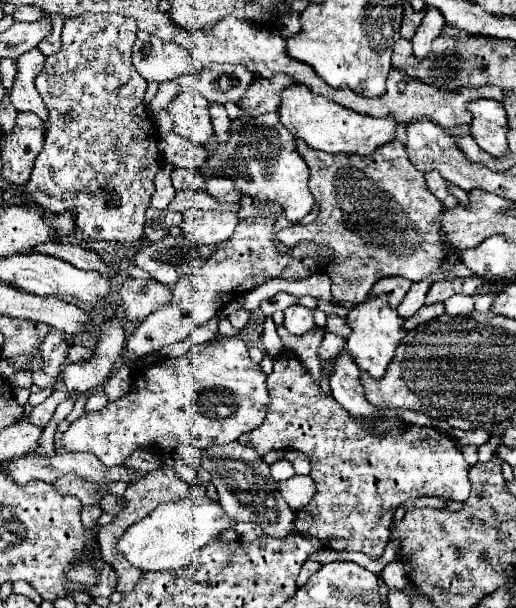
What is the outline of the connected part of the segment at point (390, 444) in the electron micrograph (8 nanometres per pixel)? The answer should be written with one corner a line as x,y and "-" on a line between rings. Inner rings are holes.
282,352
280,356
276,356
274,370
266,382
272,398
272,404
266,410
266,418
262,426
254,428
248,434
242,434
238,442
246,448
256,450
260,456
264,456
270,450
294,448
310,458
316,494
310,500
310,504
296,510
294,530
298,534
312,534
320,538
320,542
324,542
326,548
332,550
354,550
364,552
372,558
380,558
386,540
390,538
388,528
394,520
394,512
404,502
420,496
440,496
456,502
468,500
470,466
464,460
460,448
452,442
452,438
446,432
440,432
430,426
402,426
400,430
390,430
386,434
372,434
368,428
364,430
352,418
348,418
348,412
330,394
322,392
320,384
312,380
308,368
292,352

